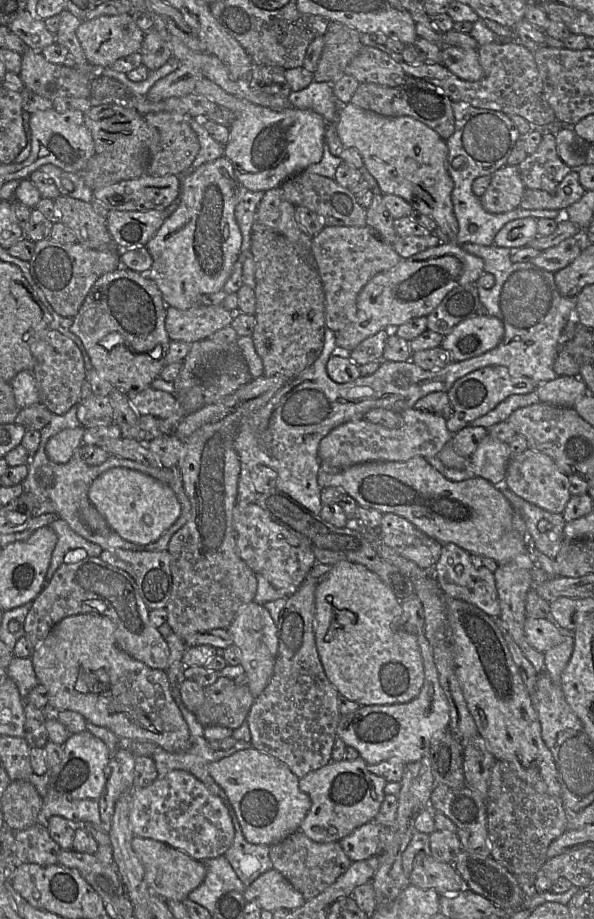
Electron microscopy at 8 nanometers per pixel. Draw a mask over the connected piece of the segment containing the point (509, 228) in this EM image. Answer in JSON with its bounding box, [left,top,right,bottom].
[493,217,538,248]

